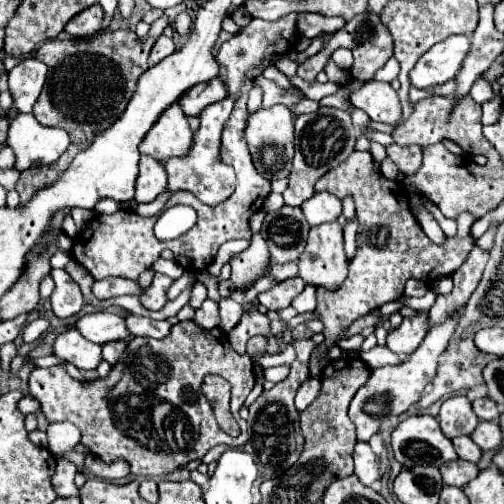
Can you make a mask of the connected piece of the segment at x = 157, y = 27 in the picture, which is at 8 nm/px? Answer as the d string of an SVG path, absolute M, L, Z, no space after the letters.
M159 17L143 39L139 39L133 31L119 29L85 39L51 39L35 51L35 57L49 67L49 75L37 103L33 105L33 115L47 127L65 129L71 135L71 145L55 163L29 167L21 173L21 179L17 183L21 205L29 203L29 199L33 199L37 191L53 185L67 171L71 159L77 153L85 151L85 147L93 143L97 133L101 133L121 117L121 111L125 111L129 99L133 97L133 91L137 89L137 79L149 69L147 59L151 45L167 25L167 17Z

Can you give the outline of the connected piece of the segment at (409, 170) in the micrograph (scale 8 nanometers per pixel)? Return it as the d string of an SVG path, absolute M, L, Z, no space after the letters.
M397 143L387 147L387 157L399 167L399 171L409 177L415 175L423 161L423 149L421 147L401 147Z

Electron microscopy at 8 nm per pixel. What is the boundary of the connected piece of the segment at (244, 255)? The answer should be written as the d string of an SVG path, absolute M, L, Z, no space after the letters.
M255 233L249 249L245 249L229 259L229 265L233 269L231 281L233 281L235 289L247 291L263 275L267 263L269 263L267 243L259 233Z

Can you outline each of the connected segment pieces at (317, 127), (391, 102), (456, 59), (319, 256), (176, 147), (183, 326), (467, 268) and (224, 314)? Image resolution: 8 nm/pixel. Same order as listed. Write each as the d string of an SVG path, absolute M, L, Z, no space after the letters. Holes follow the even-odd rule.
M321 107L315 113L299 115L295 119L293 169L289 175L289 185L283 191L285 203L287 205L301 205L305 199L309 199L315 193L315 181L351 155L351 151L355 149L355 139L357 139L357 131L353 129L351 115L343 109ZM333 137L337 137L337 139L333 139Z
M377 79L365 81L359 89L351 93L351 103L357 109L363 109L373 121L395 125L401 117L399 95L385 81L377 81Z
M451 35L449 39L433 45L419 57L409 73L409 81L417 89L431 89L453 79L469 53L471 41L465 35Z
M339 221L311 227L307 247L299 259L299 277L311 285L337 289L347 277L343 231Z
M173 103L173 107L167 107L161 113L161 119L153 123L149 135L141 141L139 151L145 155L151 155L159 161L169 157L181 157L191 147L191 135L187 117L181 111L179 103Z
M181 321L171 327L171 333L165 339L151 337L131 337L123 355L121 355L121 379L107 391L107 381L103 377L95 381L77 381L69 377L61 365L49 369L33 369L29 375L29 395L41 403L43 415L47 421L71 421L81 431L81 445L97 455L99 459L113 461L117 457L129 461L133 475L157 477L175 471L177 467L201 459L211 447L219 443L227 445L245 445L247 425L239 417L239 409L255 385L253 363L249 355L239 355L227 341L225 335L217 337L211 331L197 327L193 321ZM215 373L231 383L231 409L237 405L237 423L241 427L239 437L231 437L219 429L211 405L201 393L203 377Z
M475 245L473 251L467 255L465 263L451 275L455 287L451 291L449 313L461 309L469 301L471 293L475 291L475 287L477 287L481 275L483 275L483 269L485 269L487 261L489 261L489 251Z
M223 297L219 301L219 311L221 311L221 325L227 327L223 331L231 331L241 319L241 305L231 297Z

